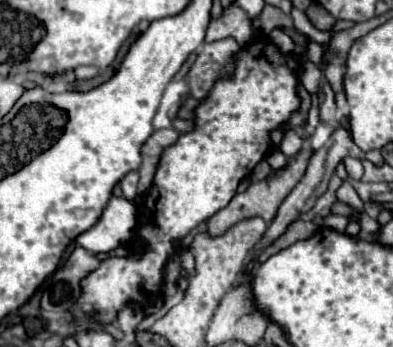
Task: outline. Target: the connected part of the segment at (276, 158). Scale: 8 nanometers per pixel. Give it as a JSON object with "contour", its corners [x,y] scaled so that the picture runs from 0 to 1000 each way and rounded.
{"contour":[[[710,429],[690,432],[687,444],[674,450],[674,464],[690,478],[697,490],[710,490],[723,484],[730,476],[730,455]]]}

